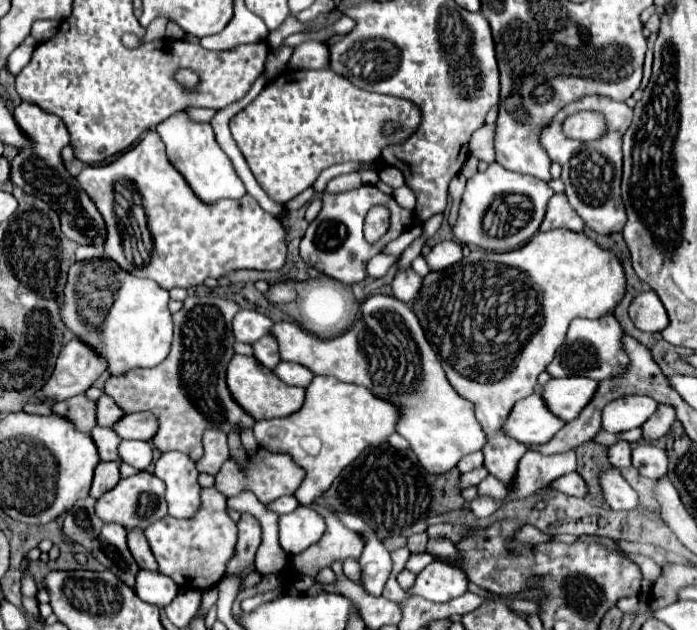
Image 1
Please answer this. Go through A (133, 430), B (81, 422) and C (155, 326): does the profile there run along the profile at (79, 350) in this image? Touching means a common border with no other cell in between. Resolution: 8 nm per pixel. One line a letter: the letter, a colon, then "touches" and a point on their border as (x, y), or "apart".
A: apart
B: touches (69, 398)
C: touches (93, 350)

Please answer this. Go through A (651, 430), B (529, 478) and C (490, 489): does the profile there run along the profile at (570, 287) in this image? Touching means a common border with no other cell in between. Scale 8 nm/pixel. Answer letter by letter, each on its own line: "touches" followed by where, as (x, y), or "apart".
A: apart
B: touches (517, 469)
C: touches (498, 481)

